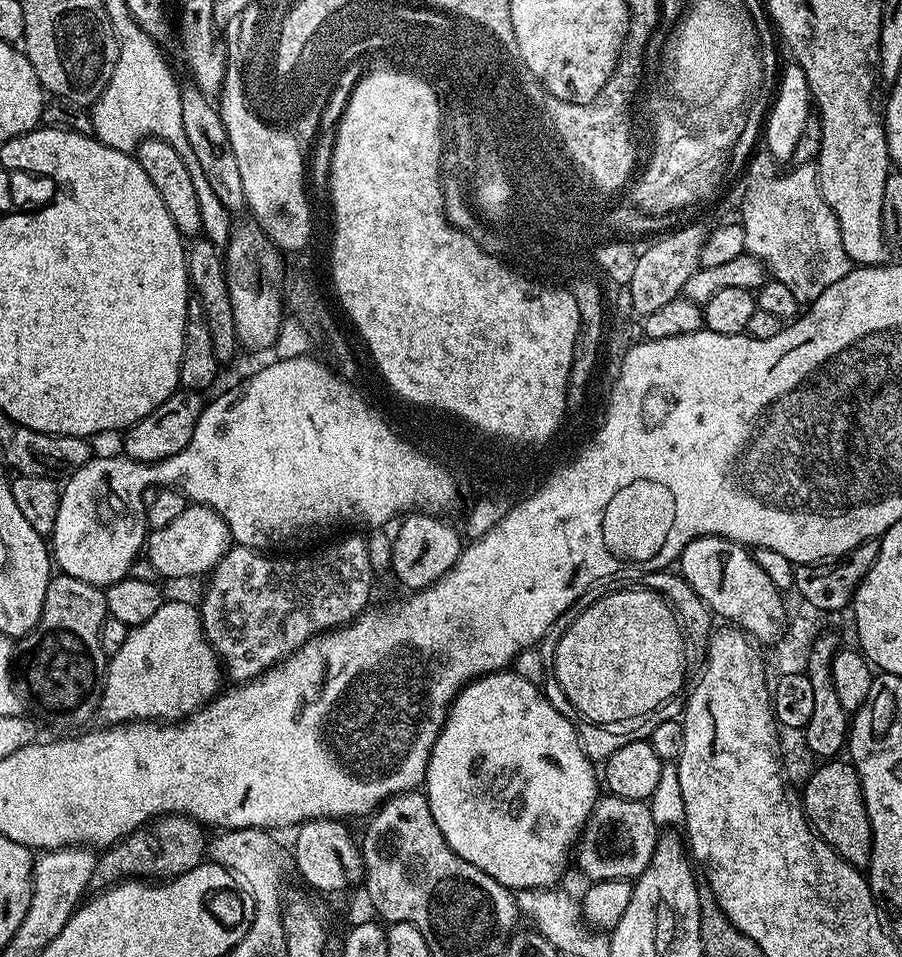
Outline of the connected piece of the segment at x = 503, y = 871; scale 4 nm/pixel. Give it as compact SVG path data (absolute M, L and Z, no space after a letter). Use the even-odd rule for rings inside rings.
M505 670L468 681L463 690L456 695L455 702L448 710L448 719L444 721L444 729L438 734L432 747L422 788L430 802L430 814L434 814L434 822L438 822L438 830L442 830L442 838L446 838L449 846L459 856L466 858L466 862L490 874L490 878L494 878L503 888L519 890L547 888L557 883L556 879L563 874L564 867L570 864L570 853L579 840L584 824L588 821L588 816L598 799L596 780L598 784L597 765L584 753L584 747L580 745L580 736L576 732L576 724L562 718L562 714L554 710L552 703L546 699L537 685L526 682L526 678L522 678L514 670Z

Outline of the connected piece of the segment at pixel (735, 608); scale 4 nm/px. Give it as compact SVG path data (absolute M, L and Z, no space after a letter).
M696 536L682 550L678 571L690 582L698 598L702 598L709 613L720 615L724 619L721 621L741 628L753 641L772 646L783 635L785 618L781 589L766 578L745 545L721 536Z

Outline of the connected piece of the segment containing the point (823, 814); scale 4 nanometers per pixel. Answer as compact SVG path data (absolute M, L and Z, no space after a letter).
M828 758L821 764L813 767L808 781L802 785L804 814L812 825L812 831L845 862L854 868L867 869L872 857L872 827L856 768L844 758Z

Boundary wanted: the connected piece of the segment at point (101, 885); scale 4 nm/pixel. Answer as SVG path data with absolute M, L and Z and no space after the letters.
M179 814L155 816L153 820L149 820L148 823L133 830L130 835L122 837L119 842L112 844L109 848L103 849L99 853L94 866L91 887L96 890L103 890L133 878L151 878L153 881L163 882L165 880L173 880L175 876L186 874L190 870L197 868L199 864L205 863L206 840L204 844L204 832L205 829L202 825L197 820L192 820L189 816L181 816Z

